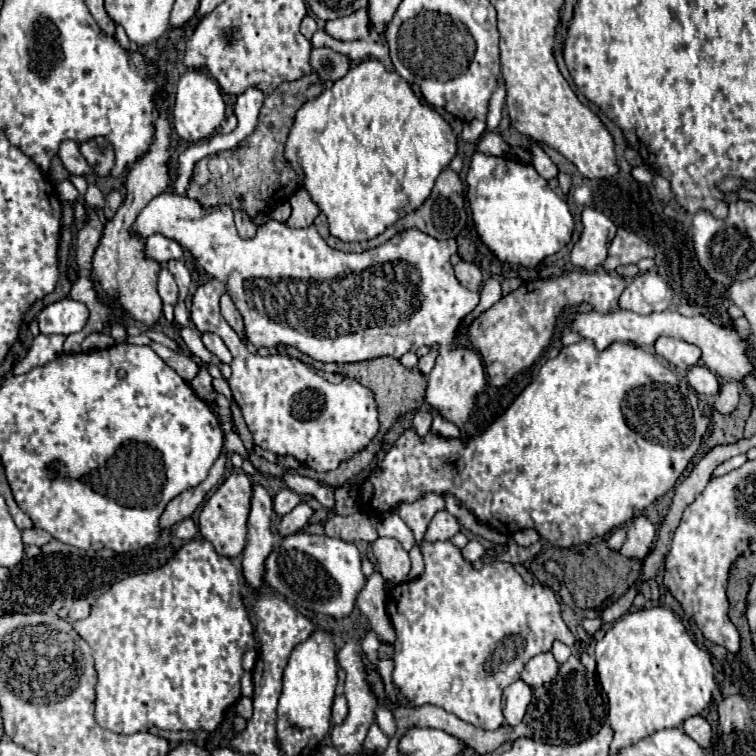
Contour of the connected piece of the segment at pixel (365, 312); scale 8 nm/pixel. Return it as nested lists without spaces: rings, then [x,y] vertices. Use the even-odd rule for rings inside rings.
[[[170,190],[148,202],[148,206],[138,214],[134,232],[142,234],[144,238],[152,236],[152,232],[172,236],[172,240],[192,252],[192,256],[210,276],[222,280],[236,310],[242,314],[242,318],[246,318],[246,336],[256,348],[286,344],[298,348],[314,360],[346,364],[388,354],[402,358],[406,352],[416,352],[424,344],[439,344],[435,366],[427,377],[426,404],[458,428],[468,422],[476,396],[486,386],[486,376],[480,356],[470,348],[454,348],[454,336],[456,326],[468,312],[476,308],[480,296],[478,292],[466,290],[454,276],[450,264],[450,256],[456,250],[454,240],[436,240],[416,228],[406,228],[374,250],[350,254],[330,248],[316,232],[314,224],[294,230],[276,220],[268,220],[258,226],[254,238],[240,238],[230,206],[204,208],[200,202]]]

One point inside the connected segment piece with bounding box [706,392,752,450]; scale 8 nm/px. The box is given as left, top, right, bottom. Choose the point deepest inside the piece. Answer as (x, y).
(725, 429)

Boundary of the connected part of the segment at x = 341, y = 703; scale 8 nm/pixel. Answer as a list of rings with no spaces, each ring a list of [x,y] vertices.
[[[336,696],[334,706],[332,706],[332,724],[340,724],[340,720],[344,720],[346,714],[348,714],[348,706],[346,706],[344,696]]]

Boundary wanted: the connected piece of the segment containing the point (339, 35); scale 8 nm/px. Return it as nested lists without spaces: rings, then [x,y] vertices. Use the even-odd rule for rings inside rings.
[[[356,10],[350,16],[338,18],[338,20],[330,20],[326,22],[324,28],[330,36],[334,36],[336,40],[360,40],[366,38],[370,32],[370,20],[368,20],[368,10]]]

